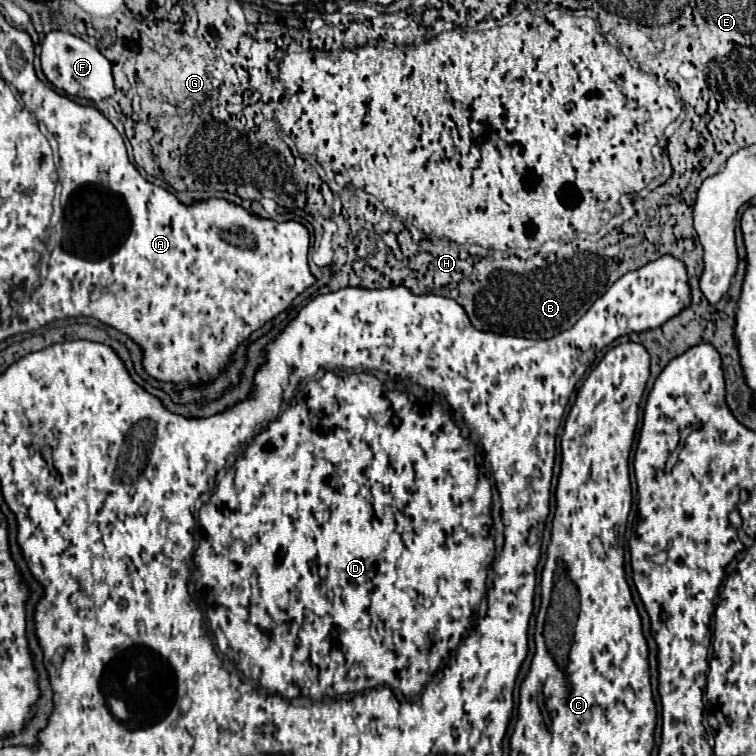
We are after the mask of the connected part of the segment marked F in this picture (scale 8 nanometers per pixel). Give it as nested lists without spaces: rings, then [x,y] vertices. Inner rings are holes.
[[[63,31],[47,33],[47,37],[41,43],[41,67],[47,81],[69,95],[99,103],[115,93],[111,63],[99,53],[97,47],[91,47],[87,41],[71,33],[63,33]]]

